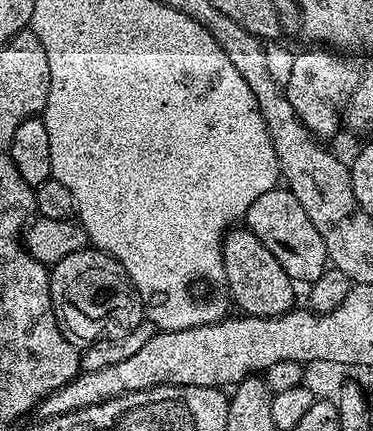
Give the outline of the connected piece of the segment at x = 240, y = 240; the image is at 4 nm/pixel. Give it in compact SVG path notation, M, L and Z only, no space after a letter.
M240 225L229 230L222 245L222 265L224 266L223 286L228 286L232 299L241 308L243 314L254 317L278 317L293 310L297 288L294 281L278 265L278 257L254 237L254 233L247 226Z

